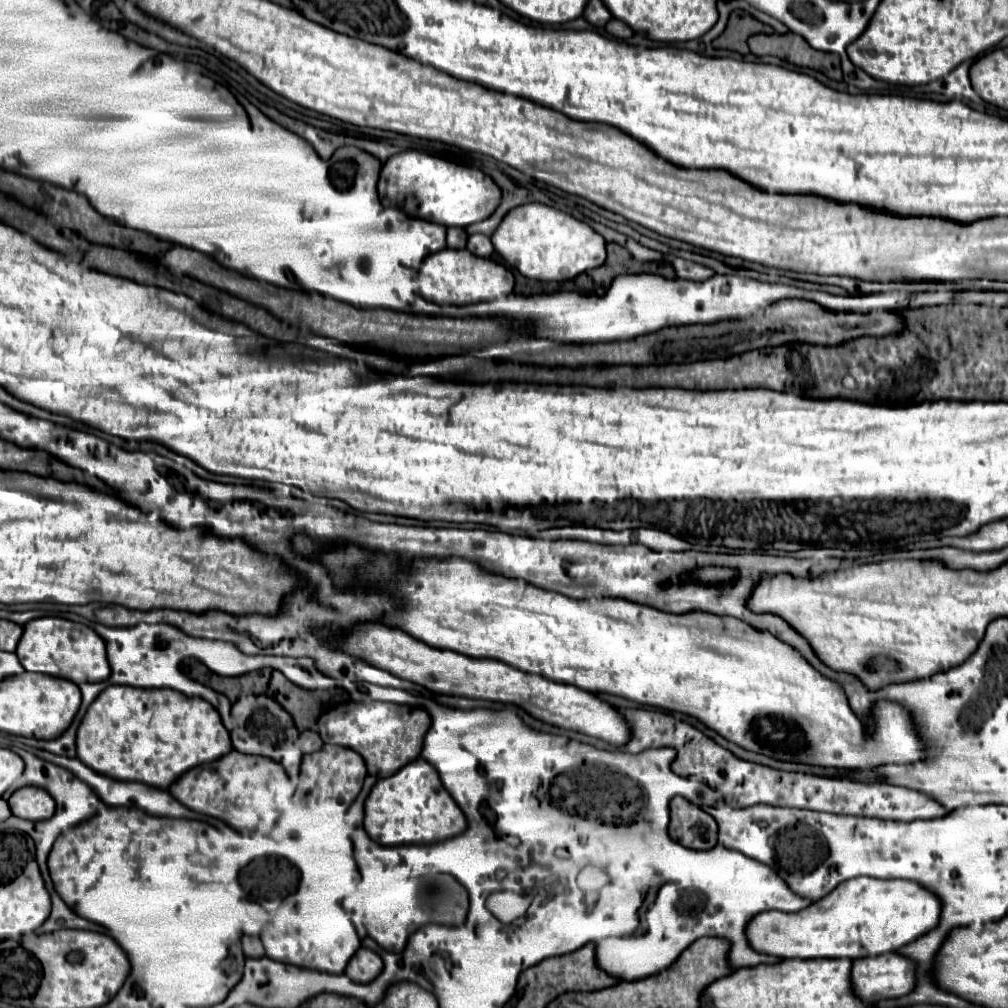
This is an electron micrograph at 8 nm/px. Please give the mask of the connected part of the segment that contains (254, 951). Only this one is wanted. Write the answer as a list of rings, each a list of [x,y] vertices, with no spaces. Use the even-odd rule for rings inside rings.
[[[243,936],[241,938],[241,946],[243,946],[243,952],[245,952],[247,958],[265,956],[265,950],[263,950],[263,944],[261,944],[259,936]]]

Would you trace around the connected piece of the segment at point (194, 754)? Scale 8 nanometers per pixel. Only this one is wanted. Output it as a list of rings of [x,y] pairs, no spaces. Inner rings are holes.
[[[107,686],[95,700],[93,704],[89,706],[87,710],[87,720],[83,716],[83,722],[77,730],[77,756],[79,760],[83,760],[83,764],[87,764],[89,768],[95,768],[95,772],[103,772],[105,776],[111,776],[115,780],[133,780],[133,782],[143,782],[143,784],[151,784],[151,786],[159,786],[159,788],[169,788],[171,782],[175,782],[183,772],[187,772],[189,768],[193,766],[199,766],[199,764],[205,764],[205,762],[213,762],[221,756],[225,756],[227,752],[231,752],[233,746],[231,746],[231,738],[229,738],[229,732],[227,728],[223,726],[221,722],[221,716],[219,712],[211,706],[210,703],[202,698],[189,698],[181,692],[175,692],[175,690],[169,690],[169,688],[131,688],[131,686]]]

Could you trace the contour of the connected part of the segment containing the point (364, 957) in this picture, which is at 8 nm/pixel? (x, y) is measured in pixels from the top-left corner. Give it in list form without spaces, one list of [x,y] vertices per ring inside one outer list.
[[[359,948],[345,968],[345,976],[353,982],[371,982],[383,970],[383,960],[369,948]]]

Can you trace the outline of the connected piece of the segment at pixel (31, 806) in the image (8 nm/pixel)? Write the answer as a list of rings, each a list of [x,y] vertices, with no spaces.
[[[23,786],[9,798],[9,808],[23,820],[47,820],[55,814],[55,800],[39,786]]]

